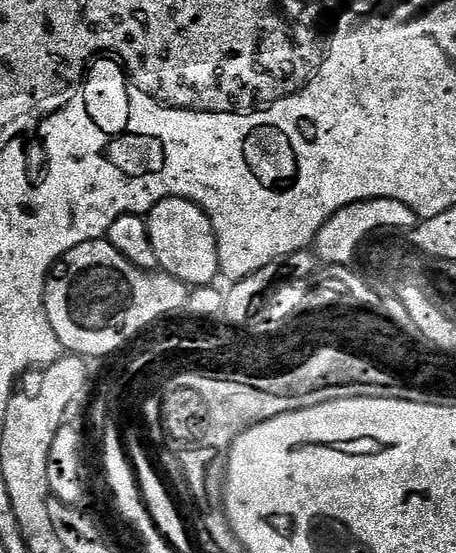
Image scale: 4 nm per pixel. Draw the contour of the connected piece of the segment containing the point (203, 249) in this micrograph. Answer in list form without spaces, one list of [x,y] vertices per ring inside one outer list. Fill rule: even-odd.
[[[166,198],[146,213],[150,242],[158,254],[160,268],[193,289],[211,285],[220,271],[220,241],[214,234],[212,218],[186,198]]]

